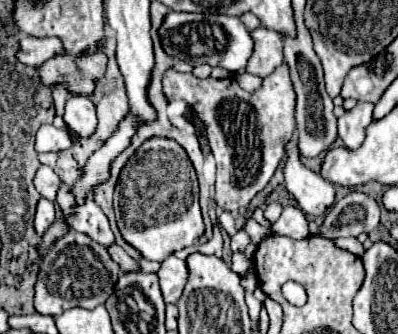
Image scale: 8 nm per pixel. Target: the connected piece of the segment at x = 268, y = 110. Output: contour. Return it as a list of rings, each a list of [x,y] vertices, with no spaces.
[[[282,64],[272,72],[272,76],[264,78],[264,84],[256,92],[246,92],[238,86],[234,78],[224,78],[224,80],[214,80],[214,78],[194,78],[192,74],[182,74],[168,70],[164,72],[164,96],[168,96],[168,102],[172,100],[184,100],[202,120],[206,138],[210,144],[210,150],[216,158],[216,206],[230,212],[238,214],[242,208],[248,208],[252,198],[266,188],[270,178],[274,176],[280,160],[284,158],[284,144],[292,138],[294,134],[294,102],[296,94],[290,84],[288,76],[288,66]]]

